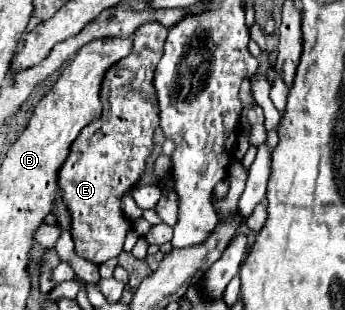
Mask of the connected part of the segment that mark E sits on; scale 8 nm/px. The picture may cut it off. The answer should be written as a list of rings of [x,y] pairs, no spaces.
[[[145,23],[133,37],[133,57],[139,57],[139,69],[121,69],[113,65],[101,85],[103,115],[89,123],[59,169],[59,193],[71,213],[71,235],[75,253],[95,265],[117,257],[125,235],[133,223],[121,211],[121,197],[143,177],[145,163],[153,153],[153,133],[159,127],[159,105],[153,89],[153,71],[163,55],[167,29],[159,23]]]

